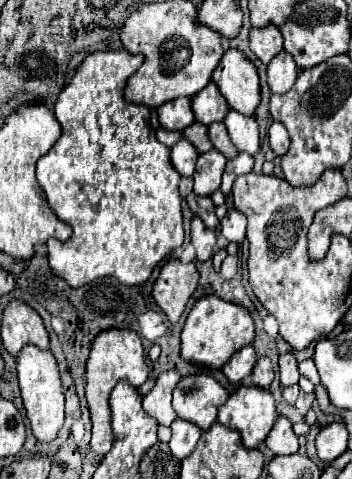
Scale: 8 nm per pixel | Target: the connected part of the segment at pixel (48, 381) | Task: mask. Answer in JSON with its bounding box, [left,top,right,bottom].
[16,345,64,445]

